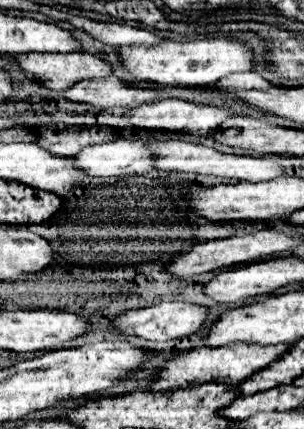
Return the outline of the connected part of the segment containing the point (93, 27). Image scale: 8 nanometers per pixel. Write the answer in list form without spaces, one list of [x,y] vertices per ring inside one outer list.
[[[79,16],[79,28],[89,32],[93,38],[101,40],[107,46],[127,46],[127,44],[153,44],[153,42],[163,42],[165,38],[145,30],[145,28],[135,28],[123,22],[101,22],[101,20],[91,20]]]

